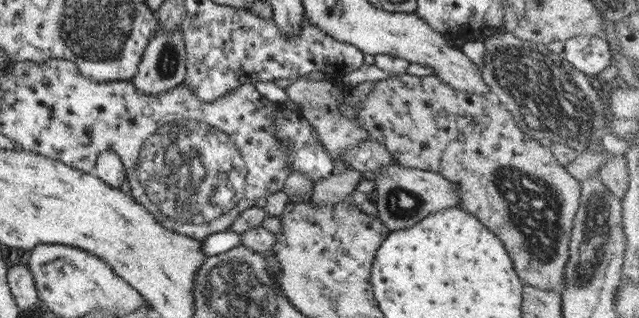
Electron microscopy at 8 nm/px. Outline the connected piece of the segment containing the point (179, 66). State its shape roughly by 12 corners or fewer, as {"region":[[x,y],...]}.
{"region":[[158,27],[131,83],[158,94],[185,79],[180,29]]}

